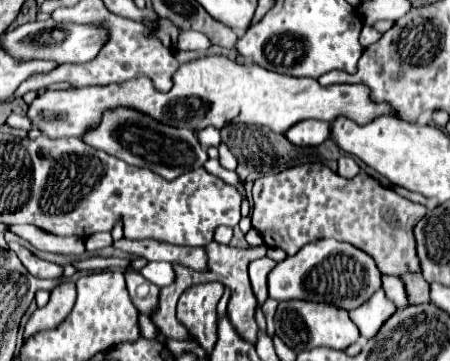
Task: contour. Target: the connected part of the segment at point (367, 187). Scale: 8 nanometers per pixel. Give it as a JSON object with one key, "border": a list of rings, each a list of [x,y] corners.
{"border":[[[302,163],[276,175],[260,177],[252,189],[252,201],[252,227],[260,231],[268,247],[282,247],[288,255],[294,255],[314,239],[334,237],[366,251],[384,275],[402,277],[404,273],[422,271],[416,255],[414,225],[426,215],[426,207],[382,187],[366,173],[344,179],[322,163]]]}

